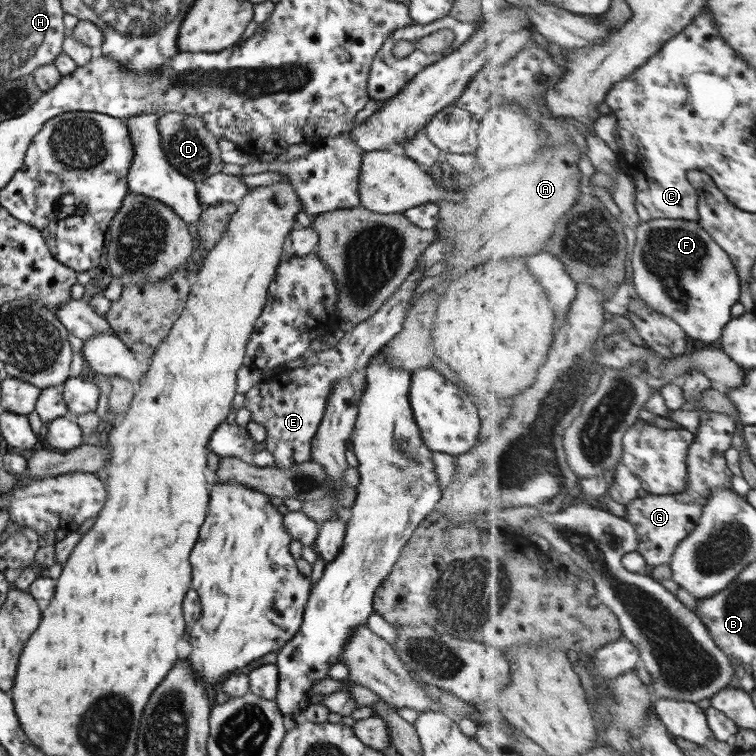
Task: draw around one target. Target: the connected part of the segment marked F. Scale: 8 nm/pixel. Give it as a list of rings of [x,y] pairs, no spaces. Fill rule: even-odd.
[[[658,219],[642,223],[636,233],[631,261],[633,281],[641,299],[653,309],[669,316],[687,332],[691,340],[717,345],[724,334],[725,326],[732,320],[731,308],[741,296],[740,275],[732,259],[717,242],[700,226],[699,222]]]

